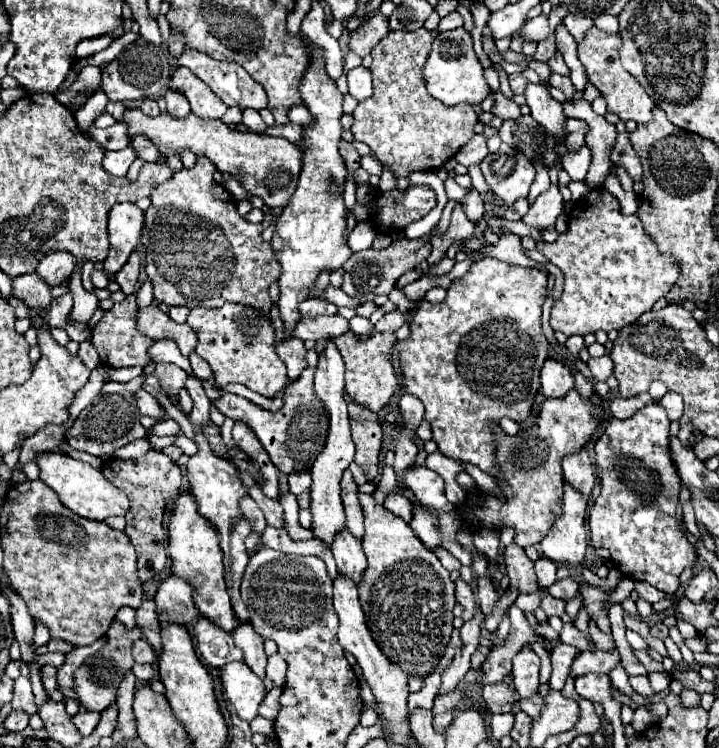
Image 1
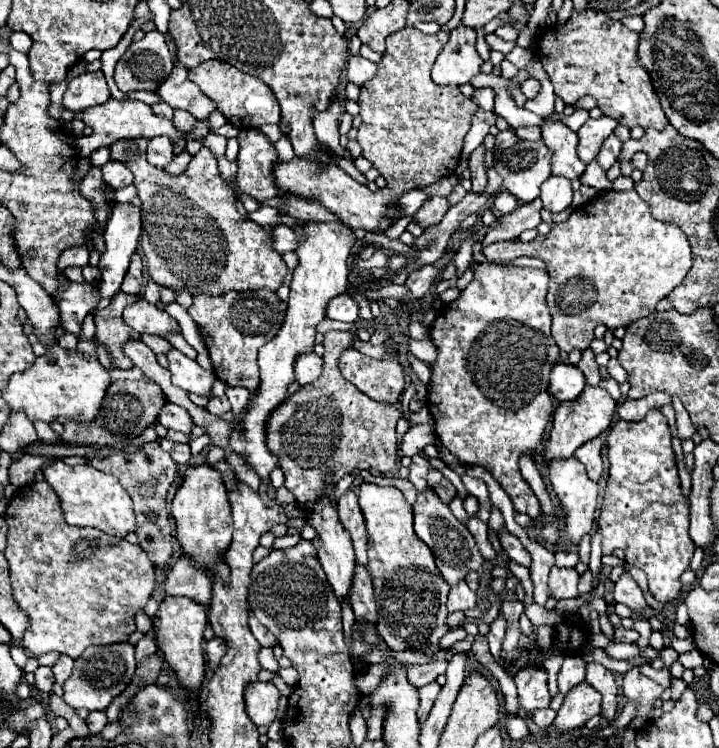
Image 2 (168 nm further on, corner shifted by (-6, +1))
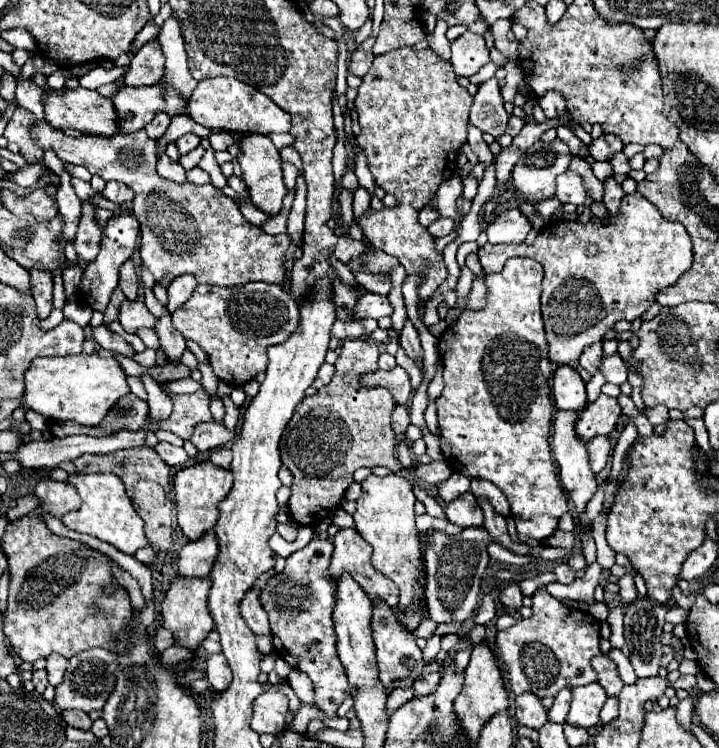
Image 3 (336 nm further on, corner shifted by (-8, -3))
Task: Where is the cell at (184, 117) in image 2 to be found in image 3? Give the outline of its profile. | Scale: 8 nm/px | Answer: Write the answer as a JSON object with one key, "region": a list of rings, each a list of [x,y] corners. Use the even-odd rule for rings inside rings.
{"region":[[[184,134],[182,138],[176,140],[176,146],[180,150],[180,154],[188,154],[190,150],[194,150],[200,144],[200,138],[196,134]]]}

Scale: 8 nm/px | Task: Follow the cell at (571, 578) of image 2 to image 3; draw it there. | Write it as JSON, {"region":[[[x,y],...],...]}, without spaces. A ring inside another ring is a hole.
{"region":[[[560,564],[560,566],[556,566],[554,568],[554,574],[556,574],[556,578],[558,578],[558,582],[560,584],[572,584],[574,582],[574,570],[570,570],[566,564]]]}

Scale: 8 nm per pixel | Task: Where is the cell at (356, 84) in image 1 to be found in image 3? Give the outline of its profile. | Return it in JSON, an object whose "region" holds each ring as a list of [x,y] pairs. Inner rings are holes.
{"region":[[[356,50],[350,58],[350,72],[364,78],[372,66],[372,60],[374,60],[374,54],[372,52],[364,52],[364,50]]]}

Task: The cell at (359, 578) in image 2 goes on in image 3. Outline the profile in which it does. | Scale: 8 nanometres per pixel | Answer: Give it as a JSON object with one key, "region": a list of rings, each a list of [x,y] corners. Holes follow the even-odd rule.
{"region":[[[374,598],[372,638],[376,644],[376,660],[378,660],[378,668],[380,668],[380,680],[384,682],[386,688],[398,678],[406,678],[406,676],[418,678],[420,676],[420,672],[424,668],[422,650],[416,646],[416,638],[412,636],[412,632],[408,632],[400,624],[396,624],[396,616],[394,616],[392,608],[382,598]]]}

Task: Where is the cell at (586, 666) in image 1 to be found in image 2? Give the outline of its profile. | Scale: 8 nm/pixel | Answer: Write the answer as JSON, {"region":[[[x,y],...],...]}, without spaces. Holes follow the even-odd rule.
{"region":[[[580,656],[566,658],[560,672],[558,672],[558,688],[562,694],[568,694],[570,688],[584,682],[584,666],[586,662]]]}

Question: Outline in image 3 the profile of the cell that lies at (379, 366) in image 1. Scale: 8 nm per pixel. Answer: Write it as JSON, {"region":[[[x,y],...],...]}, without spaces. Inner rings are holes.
{"region":[[[396,366],[394,370],[390,372],[384,372],[384,370],[376,370],[376,372],[368,372],[360,378],[360,382],[368,388],[386,388],[390,390],[390,394],[394,396],[394,400],[398,404],[406,404],[408,398],[412,398],[412,386],[410,386],[410,376],[404,368]]]}

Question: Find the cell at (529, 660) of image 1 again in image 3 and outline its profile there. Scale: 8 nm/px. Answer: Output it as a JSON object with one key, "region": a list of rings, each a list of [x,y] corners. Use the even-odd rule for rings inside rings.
{"region":[[[524,692],[516,698],[516,720],[528,728],[538,730],[548,720],[548,710],[536,694]]]}

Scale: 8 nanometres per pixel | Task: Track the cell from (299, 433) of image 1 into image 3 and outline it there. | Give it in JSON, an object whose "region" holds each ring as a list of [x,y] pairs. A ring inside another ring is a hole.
{"region":[[[342,340],[332,382],[296,406],[282,434],[282,464],[294,474],[288,510],[294,522],[302,526],[316,526],[336,512],[358,468],[384,466],[394,474],[402,470],[402,464],[392,454],[396,440],[390,428],[390,416],[396,408],[396,400],[384,388],[360,386],[364,372],[378,370],[378,356],[380,348],[372,340]]]}

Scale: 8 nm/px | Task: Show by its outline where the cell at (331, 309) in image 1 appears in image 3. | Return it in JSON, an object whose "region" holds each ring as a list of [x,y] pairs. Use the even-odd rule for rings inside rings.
{"region":[[[362,294],[354,306],[356,318],[382,318],[390,314],[392,314],[392,306],[388,298],[378,294]]]}

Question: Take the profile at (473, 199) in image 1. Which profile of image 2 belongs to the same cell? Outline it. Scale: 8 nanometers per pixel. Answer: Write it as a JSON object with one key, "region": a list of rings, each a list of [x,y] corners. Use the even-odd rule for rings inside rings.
{"region":[[[482,144],[482,146],[478,146],[472,154],[470,154],[470,158],[468,158],[468,168],[470,168],[470,172],[472,172],[472,192],[484,192],[484,188],[486,188],[486,166],[484,166],[484,156],[486,156],[486,146]]]}

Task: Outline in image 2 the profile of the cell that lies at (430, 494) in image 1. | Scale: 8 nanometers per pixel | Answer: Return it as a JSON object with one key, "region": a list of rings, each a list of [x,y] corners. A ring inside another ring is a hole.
{"region":[[[446,478],[434,488],[434,492],[438,494],[438,498],[442,498],[442,502],[448,502],[448,504],[450,504],[452,498],[456,496],[456,488],[454,488]]]}

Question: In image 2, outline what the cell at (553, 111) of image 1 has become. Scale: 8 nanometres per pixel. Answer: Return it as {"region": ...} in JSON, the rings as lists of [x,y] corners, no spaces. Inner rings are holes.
{"region":[[[544,120],[542,126],[542,138],[546,146],[554,152],[552,154],[552,174],[556,176],[566,176],[570,180],[580,178],[586,170],[586,164],[578,158],[576,146],[578,146],[578,136],[572,132],[566,124],[554,122],[554,120]]]}

